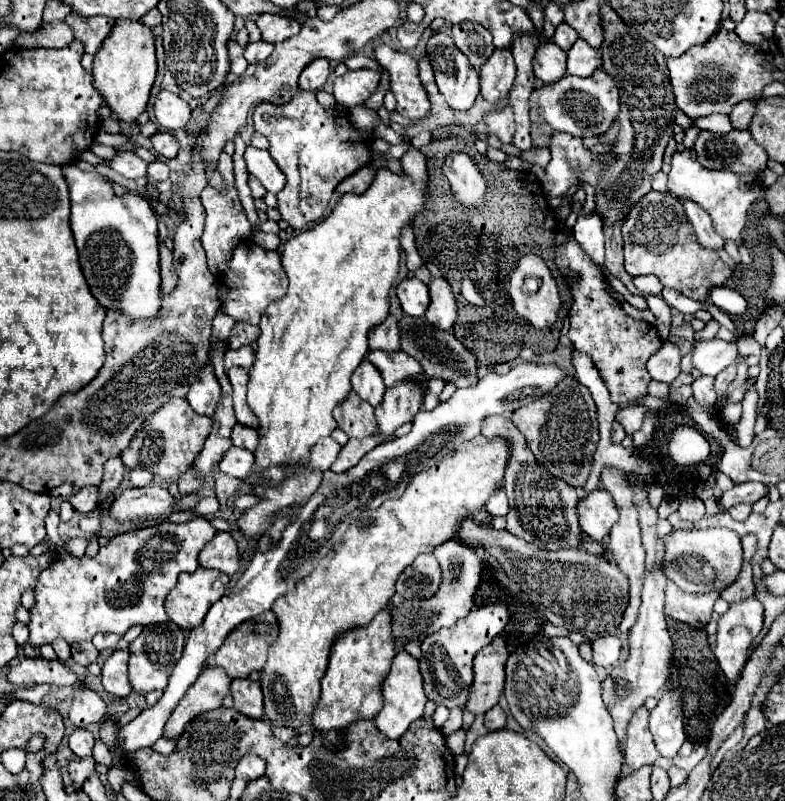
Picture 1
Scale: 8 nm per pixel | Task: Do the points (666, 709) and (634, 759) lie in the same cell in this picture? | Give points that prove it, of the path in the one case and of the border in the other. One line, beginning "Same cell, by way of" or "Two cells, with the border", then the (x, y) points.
Two cells, with the border (650, 712), (648, 727), (651, 731), (651, 734), (653, 735), (655, 746), (657, 747), (657, 750), (659, 751), (660, 755)

